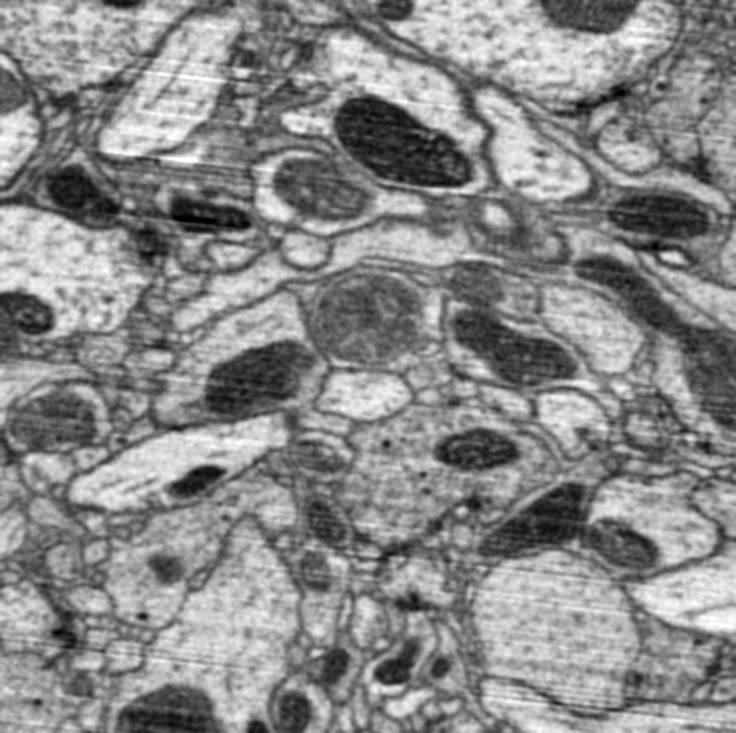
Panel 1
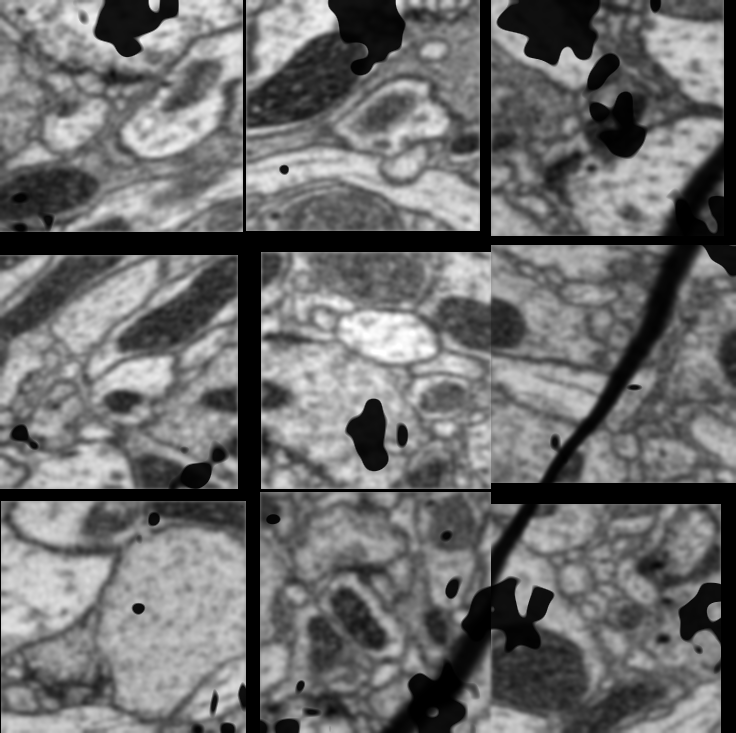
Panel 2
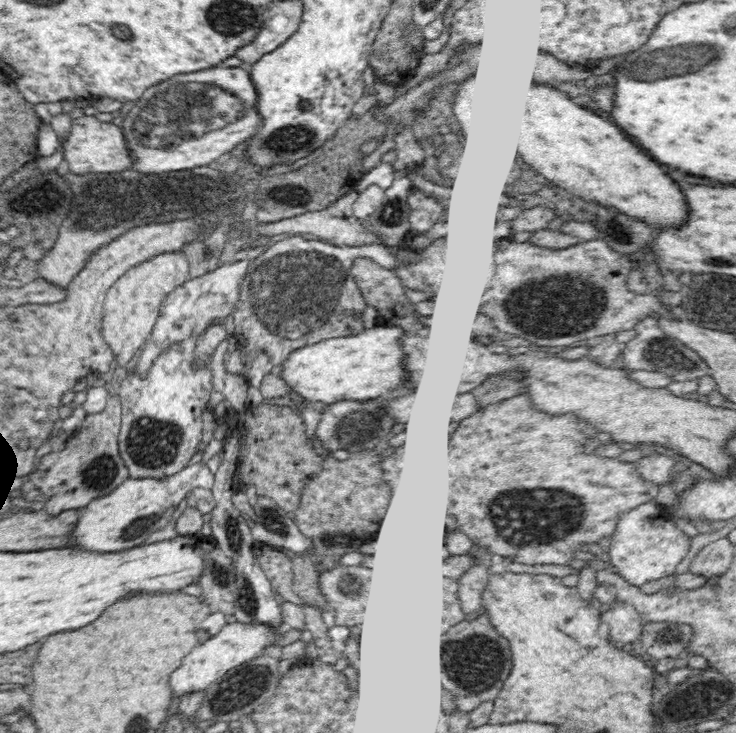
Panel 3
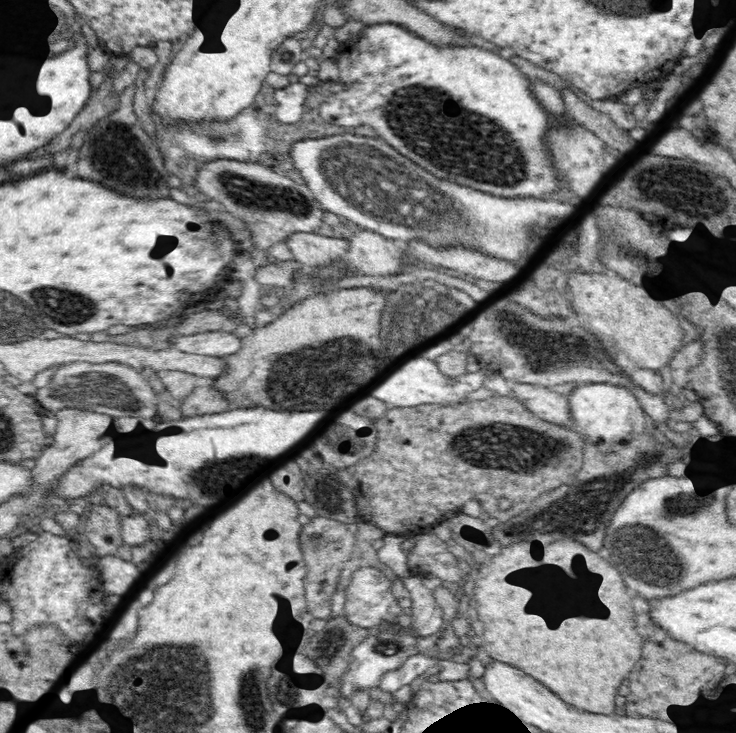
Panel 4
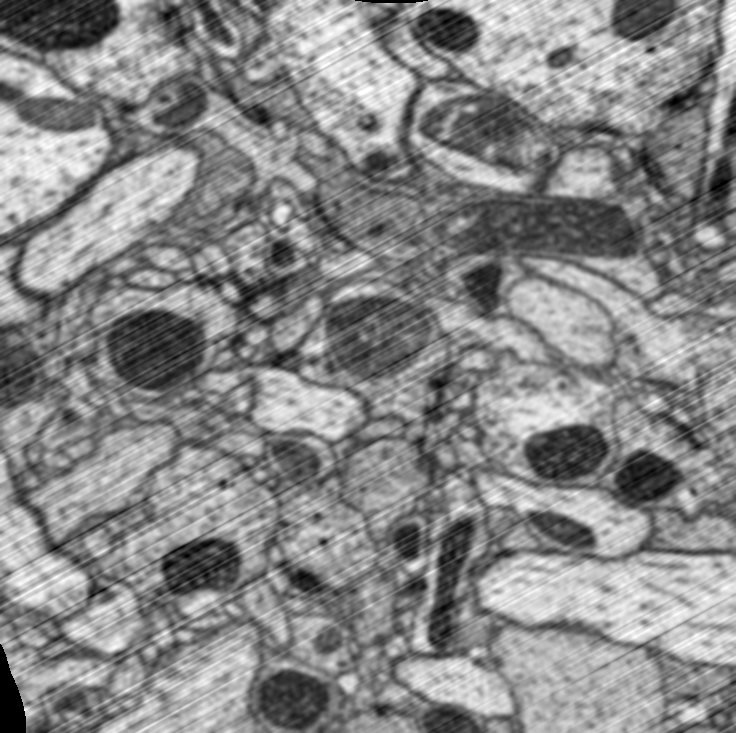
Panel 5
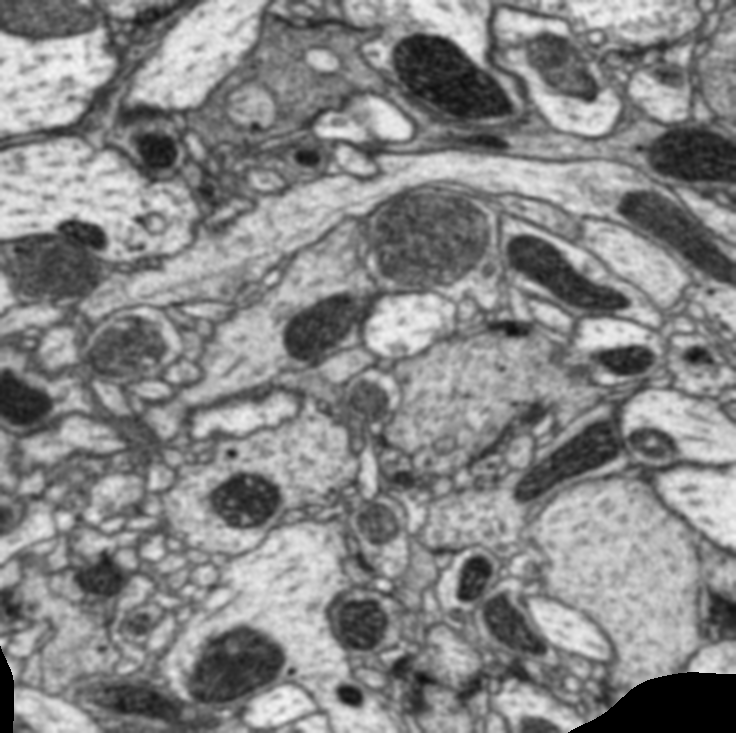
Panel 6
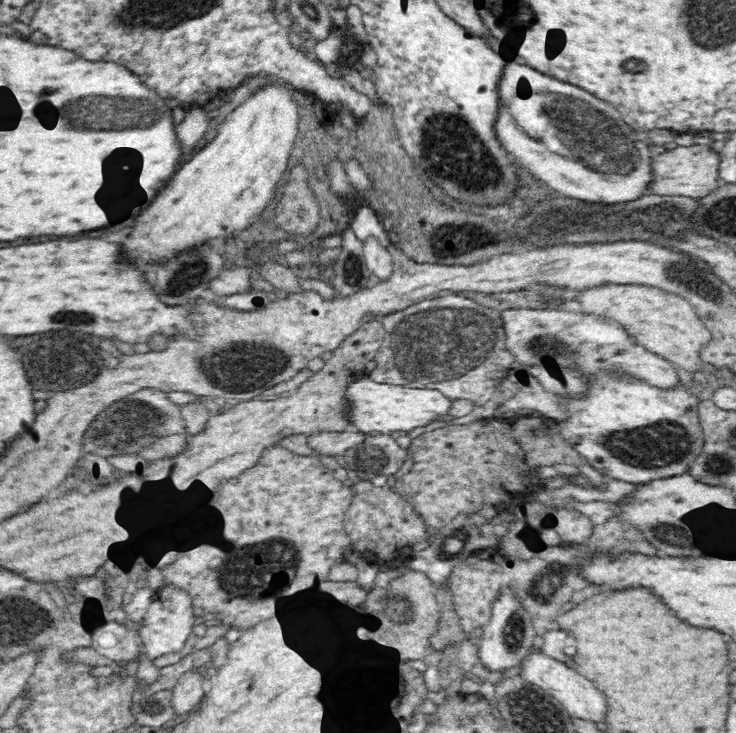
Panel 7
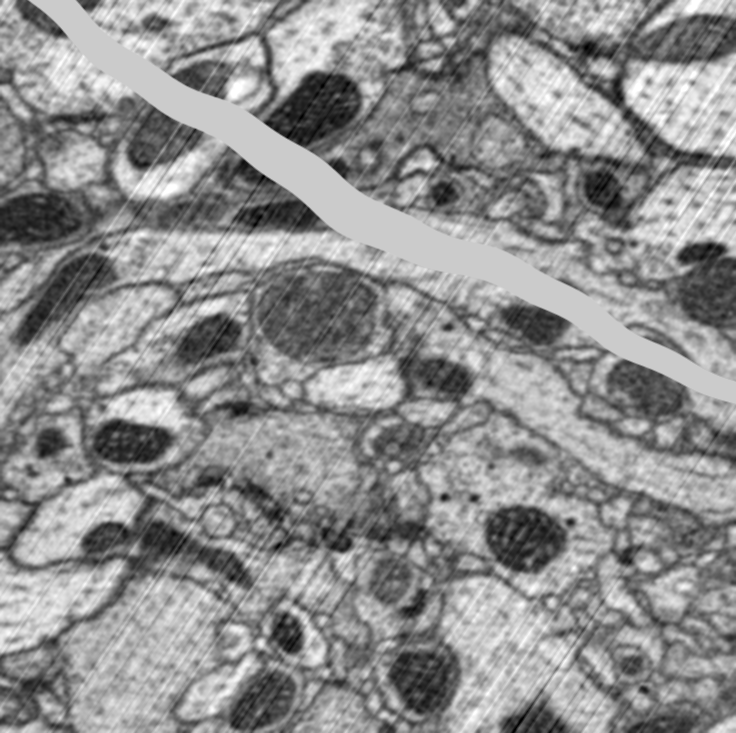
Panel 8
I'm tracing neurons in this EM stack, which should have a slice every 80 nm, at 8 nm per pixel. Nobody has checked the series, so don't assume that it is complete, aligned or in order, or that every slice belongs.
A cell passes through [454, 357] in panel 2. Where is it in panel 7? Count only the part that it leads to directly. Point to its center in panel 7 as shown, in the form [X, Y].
[338, 444]

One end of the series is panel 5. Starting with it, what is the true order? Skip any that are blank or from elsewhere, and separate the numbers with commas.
5, 3, 7, 8, 6, 2, 1, 4

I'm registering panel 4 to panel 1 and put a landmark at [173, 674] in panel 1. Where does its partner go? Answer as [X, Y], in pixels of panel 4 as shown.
[168, 636]

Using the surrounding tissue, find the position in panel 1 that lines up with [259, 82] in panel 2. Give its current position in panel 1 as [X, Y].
[442, 135]

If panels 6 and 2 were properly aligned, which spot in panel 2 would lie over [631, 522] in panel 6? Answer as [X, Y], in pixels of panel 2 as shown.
[155, 589]

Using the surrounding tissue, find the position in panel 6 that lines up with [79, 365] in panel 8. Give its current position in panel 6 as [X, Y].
[669, 295]

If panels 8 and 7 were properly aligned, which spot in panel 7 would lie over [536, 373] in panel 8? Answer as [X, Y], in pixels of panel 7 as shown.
[244, 416]

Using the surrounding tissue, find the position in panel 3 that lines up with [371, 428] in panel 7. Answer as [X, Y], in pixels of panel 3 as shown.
[356, 395]

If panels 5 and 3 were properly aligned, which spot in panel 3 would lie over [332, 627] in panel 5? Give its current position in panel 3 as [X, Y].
[345, 583]

